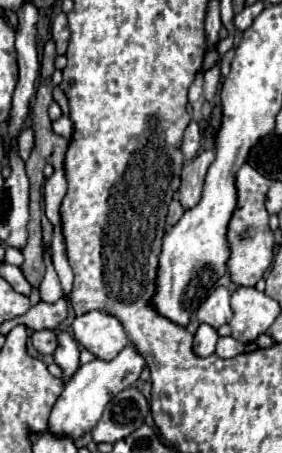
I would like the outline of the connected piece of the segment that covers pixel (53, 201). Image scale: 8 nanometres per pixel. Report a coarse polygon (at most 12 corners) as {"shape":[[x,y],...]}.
{"shape":[[56,170],[44,184],[46,216],[60,224],[60,204],[68,182]]}

